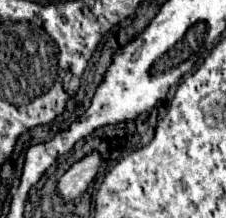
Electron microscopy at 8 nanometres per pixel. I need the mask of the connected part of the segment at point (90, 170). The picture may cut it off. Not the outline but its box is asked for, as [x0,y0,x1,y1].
[57,152,101,200]

